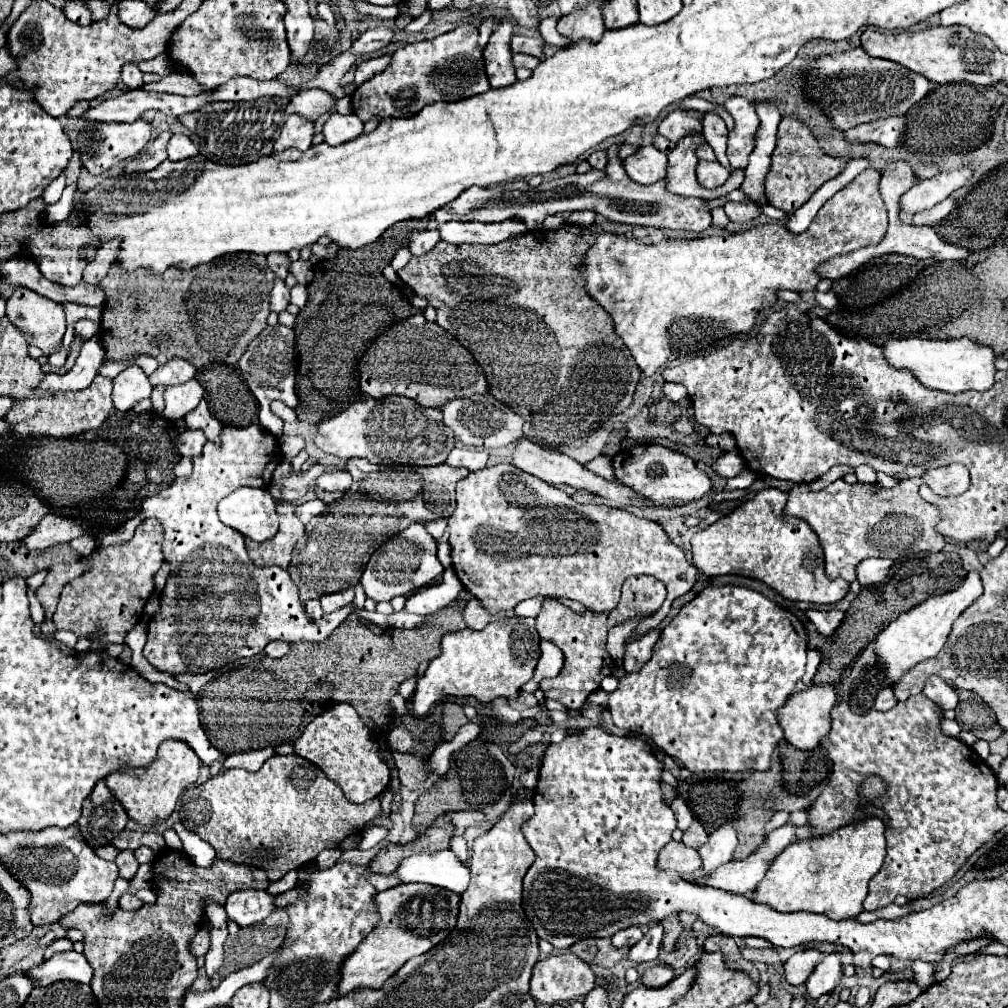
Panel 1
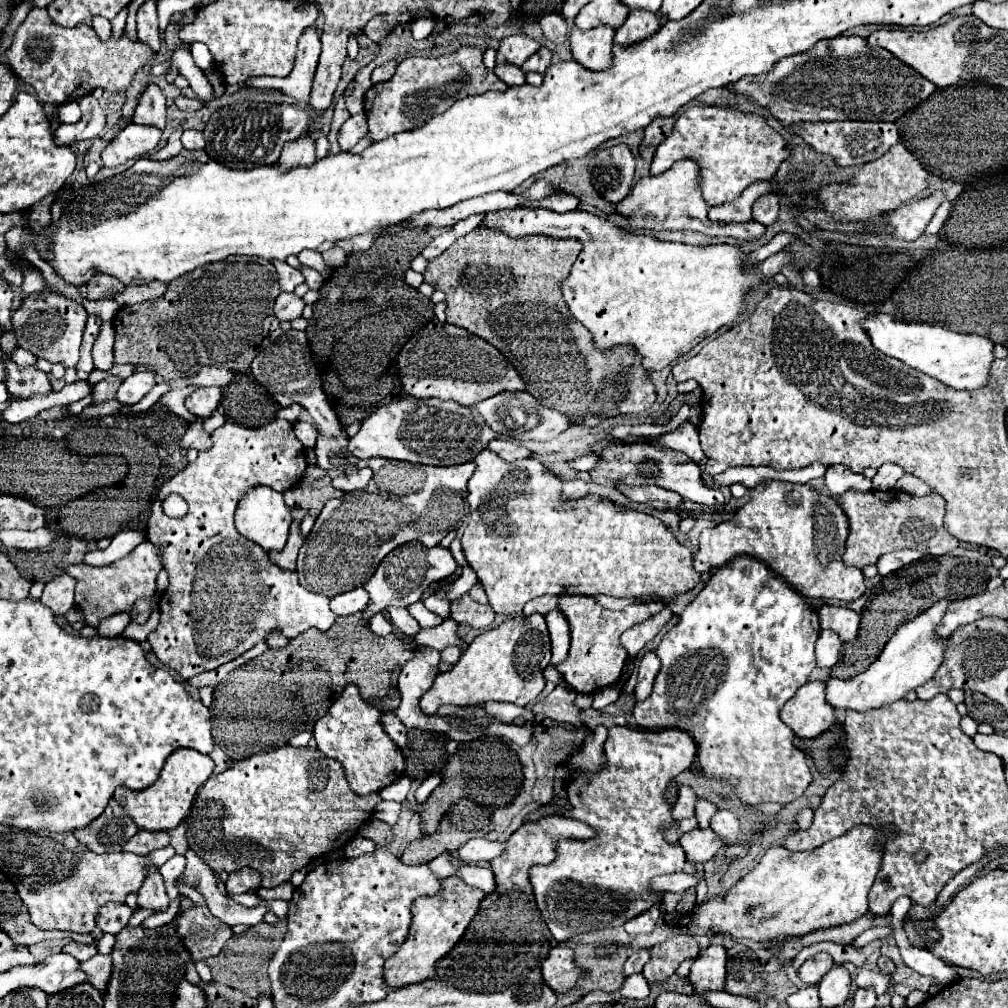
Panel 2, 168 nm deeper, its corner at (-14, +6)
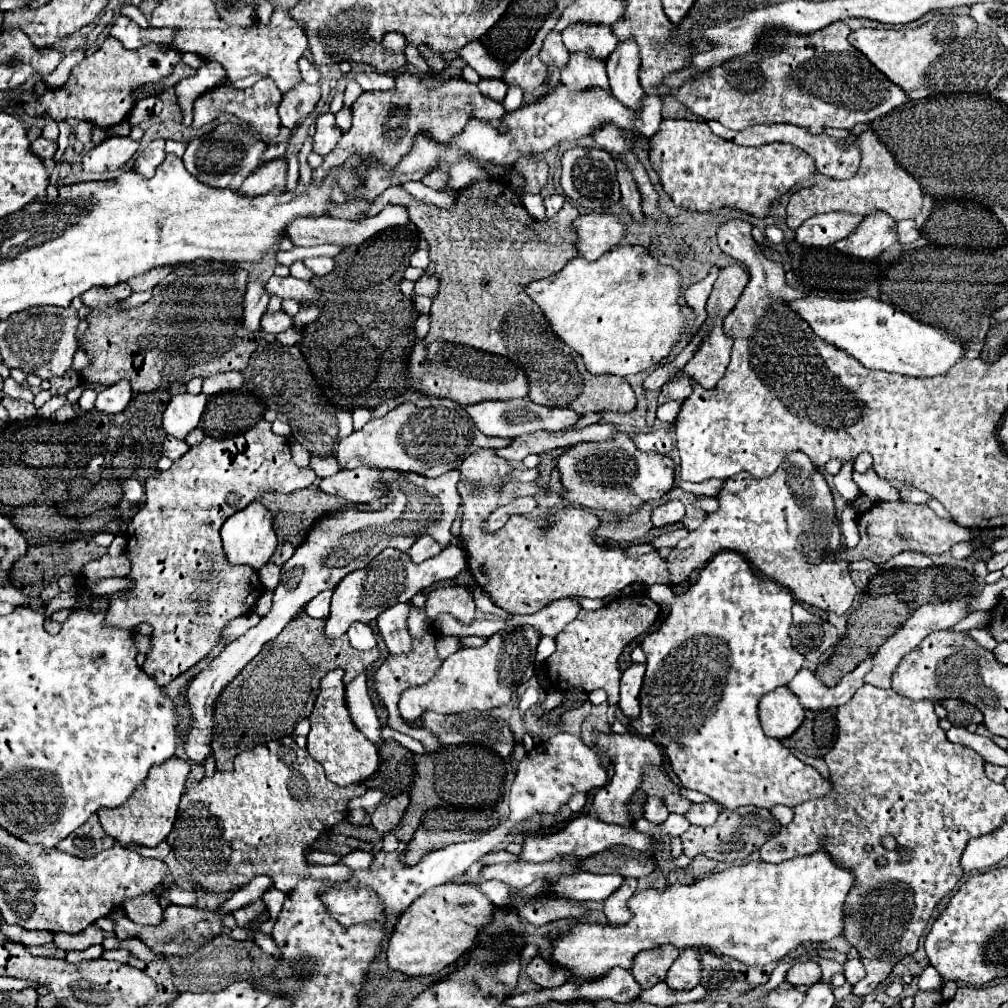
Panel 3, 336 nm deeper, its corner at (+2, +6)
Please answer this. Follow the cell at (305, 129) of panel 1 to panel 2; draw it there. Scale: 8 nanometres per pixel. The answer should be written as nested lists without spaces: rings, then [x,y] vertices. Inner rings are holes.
[[[302,135],[300,139],[284,145],[284,149],[280,153],[280,159],[278,159],[278,167],[280,167],[280,171],[288,171],[292,167],[312,165],[314,161],[316,161],[314,141],[308,135]]]

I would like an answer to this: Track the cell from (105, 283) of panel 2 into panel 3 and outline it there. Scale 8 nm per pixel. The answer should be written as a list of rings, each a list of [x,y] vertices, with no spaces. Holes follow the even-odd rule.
[[[124,283],[116,287],[92,287],[80,299],[84,305],[90,305],[94,309],[106,309],[106,307],[114,307],[118,299],[126,299],[128,295],[130,295],[130,287],[128,283]]]

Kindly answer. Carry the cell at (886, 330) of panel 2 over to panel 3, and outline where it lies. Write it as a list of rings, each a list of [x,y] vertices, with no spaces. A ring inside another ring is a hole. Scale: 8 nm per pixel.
[[[804,297],[794,301],[792,307],[804,321],[810,323],[818,337],[844,349],[868,369],[882,369],[908,377],[936,377],[946,375],[966,353],[964,345],[946,337],[936,327],[920,323],[878,299],[864,297],[856,301],[836,301]]]

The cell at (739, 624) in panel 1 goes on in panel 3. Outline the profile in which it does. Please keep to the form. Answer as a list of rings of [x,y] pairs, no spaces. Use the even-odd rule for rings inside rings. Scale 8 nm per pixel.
[[[722,551],[702,569],[698,581],[692,583],[686,593],[674,595],[668,585],[664,585],[664,587],[662,585],[654,585],[654,587],[648,587],[648,597],[652,601],[656,601],[660,607],[668,609],[668,615],[666,615],[664,623],[660,625],[660,629],[650,633],[650,635],[646,635],[642,639],[642,643],[640,643],[642,651],[646,653],[646,675],[644,675],[644,683],[642,683],[642,691],[640,691],[642,711],[640,711],[638,717],[630,719],[630,725],[634,727],[634,731],[638,735],[652,737],[658,745],[664,747],[664,753],[666,753],[674,773],[678,775],[682,787],[700,791],[700,793],[712,797],[714,801],[718,801],[726,809],[738,809],[742,805],[756,805],[756,807],[770,809],[772,805],[778,805],[778,803],[782,803],[786,807],[796,807],[796,805],[808,801],[808,799],[816,799],[816,797],[828,793],[828,789],[830,789],[828,781],[822,779],[816,769],[812,769],[810,765],[804,765],[800,759],[796,759],[790,753],[790,749],[784,747],[778,739],[764,735],[764,731],[760,727],[760,721],[758,721],[758,703],[760,703],[762,695],[772,691],[772,689],[776,689],[776,687],[780,687],[780,685],[788,685],[788,681],[802,669],[802,665],[806,661],[806,657],[792,645],[792,637],[790,637],[790,627],[792,627],[790,609],[794,605],[794,599],[792,599],[790,591],[784,589],[782,585],[758,575],[740,553]]]

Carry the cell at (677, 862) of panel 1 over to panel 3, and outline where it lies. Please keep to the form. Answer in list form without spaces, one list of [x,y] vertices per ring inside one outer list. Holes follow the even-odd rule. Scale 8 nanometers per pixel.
[[[740,807],[736,811],[722,811],[716,825],[710,825],[710,827],[690,825],[690,829],[680,839],[682,839],[684,855],[688,855],[690,859],[696,857],[698,853],[704,853],[710,859],[734,861],[734,859],[742,859],[742,857],[758,851],[764,845],[764,841],[774,837],[778,831],[780,831],[780,823],[772,817],[772,813],[768,809]]]

